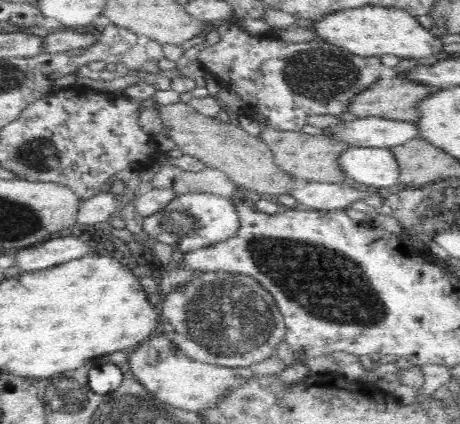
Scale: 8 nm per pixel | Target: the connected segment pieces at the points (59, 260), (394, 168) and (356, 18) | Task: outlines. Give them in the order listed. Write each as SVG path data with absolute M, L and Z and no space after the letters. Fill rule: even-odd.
M57 235L48 242L20 251L16 255L16 264L23 272L31 273L84 258L91 252L80 238Z
M350 147L342 156L344 171L358 183L378 188L402 188L404 169L387 148Z
M364 7L356 10L340 11L327 19L315 22L312 28L321 40L338 44L352 54L361 57L381 57L394 54L400 59L433 61L434 54L444 52L444 40L434 36L415 16L396 7Z

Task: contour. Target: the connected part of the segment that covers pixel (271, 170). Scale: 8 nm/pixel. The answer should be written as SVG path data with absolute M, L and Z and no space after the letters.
M189 103L161 105L159 116L171 138L183 154L191 154L211 167L228 174L238 188L257 192L260 196L277 200L279 196L294 196L300 182L286 173L276 160L275 152L261 139L246 133L242 127L198 114Z

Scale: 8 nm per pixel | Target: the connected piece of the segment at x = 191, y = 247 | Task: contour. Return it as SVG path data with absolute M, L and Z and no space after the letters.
M182 194L163 210L142 220L144 232L150 238L183 254L229 240L236 236L239 215L232 201L214 194Z

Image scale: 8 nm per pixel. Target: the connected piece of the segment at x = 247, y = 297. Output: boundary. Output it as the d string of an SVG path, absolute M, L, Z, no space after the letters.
M216 271L216 272L201 272L197 275L187 275L186 282L179 283L173 287L166 296L162 296L162 299L157 307L159 314L159 328L158 330L166 335L173 343L175 343L184 352L188 358L192 360L200 361L201 363L213 364L219 367L228 368L246 368L246 366L252 366L252 364L258 364L268 358L275 358L276 348L278 344L282 344L286 338L286 319L284 319L284 313L280 311L276 297L267 289L264 285L256 280L254 276L248 276L247 274L240 272L228 272L228 271Z

